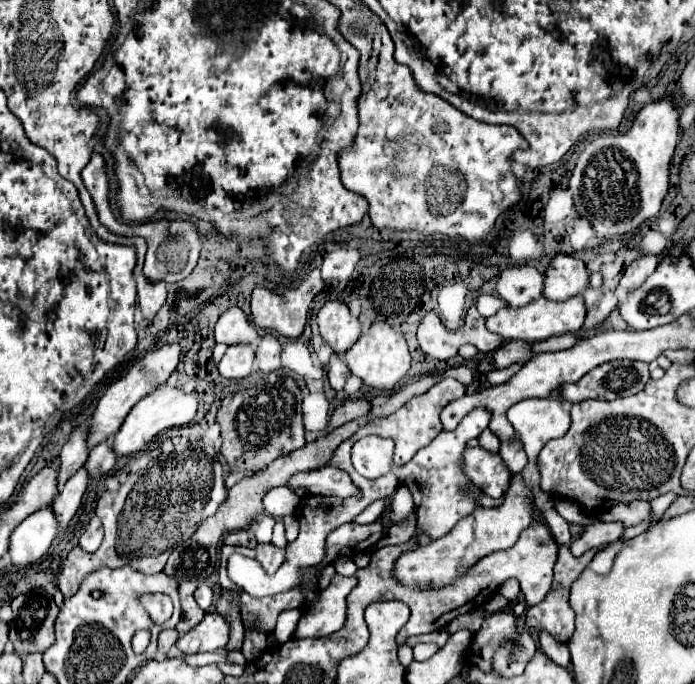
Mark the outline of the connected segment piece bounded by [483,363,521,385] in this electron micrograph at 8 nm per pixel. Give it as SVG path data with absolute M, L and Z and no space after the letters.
M513 363L505 369L495 369L495 371L489 371L483 375L483 381L487 381L489 385L501 385L509 380L509 377L513 377L513 373L517 373L517 369L521 367L521 363Z

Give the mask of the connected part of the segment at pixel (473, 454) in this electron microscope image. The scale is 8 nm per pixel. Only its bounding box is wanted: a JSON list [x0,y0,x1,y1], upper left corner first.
[463,447,511,499]

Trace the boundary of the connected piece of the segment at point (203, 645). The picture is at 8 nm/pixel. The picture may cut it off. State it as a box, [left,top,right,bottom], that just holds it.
[175,613,229,653]

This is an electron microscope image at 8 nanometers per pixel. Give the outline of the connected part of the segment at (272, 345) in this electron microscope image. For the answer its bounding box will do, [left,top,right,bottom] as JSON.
[257,333,281,373]

